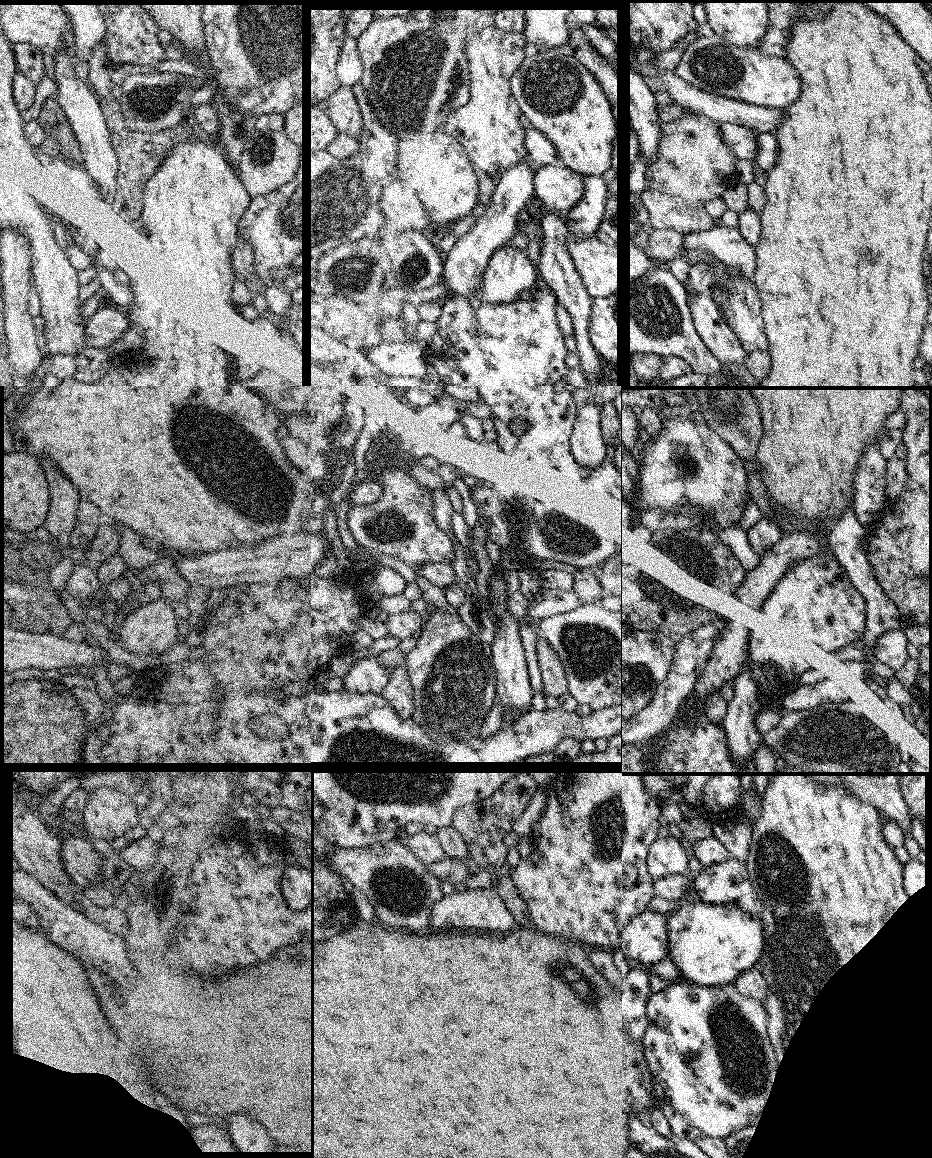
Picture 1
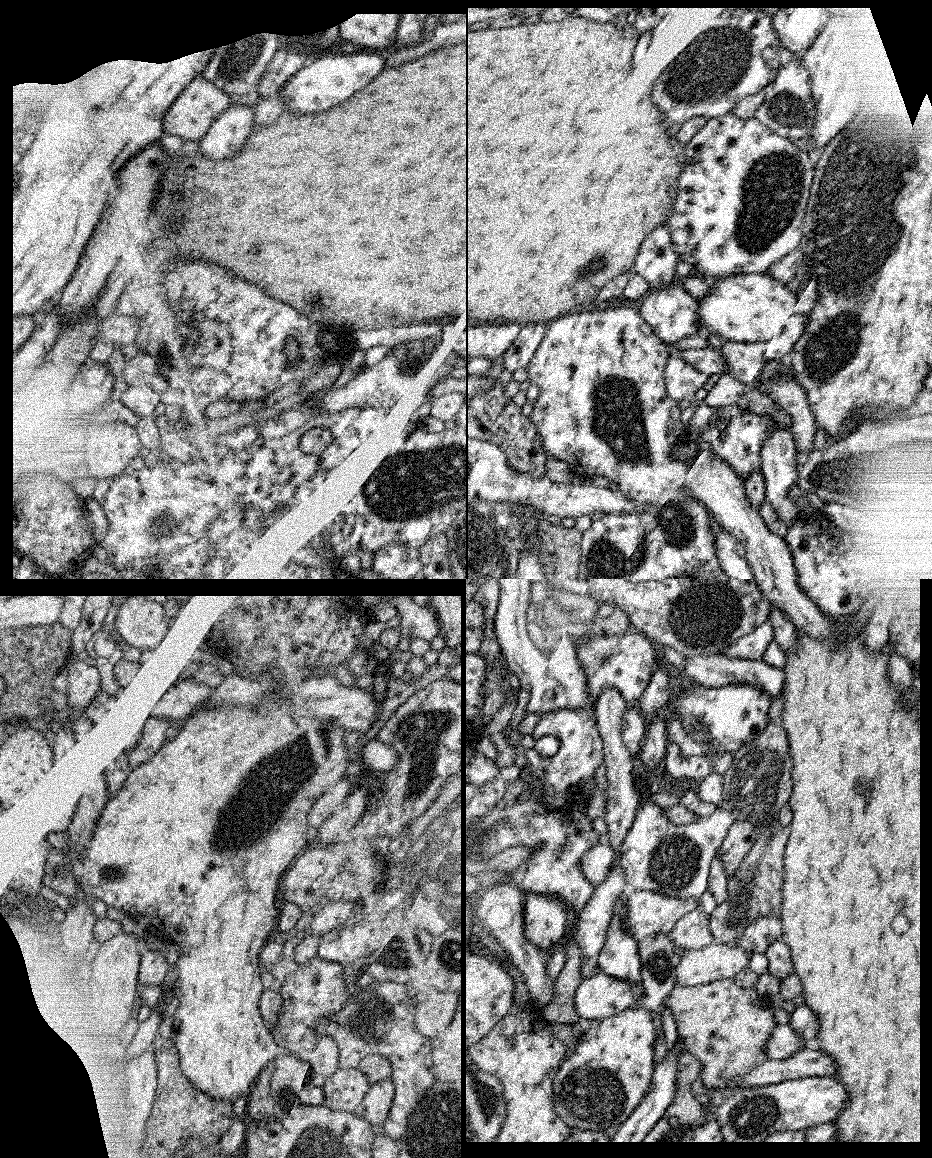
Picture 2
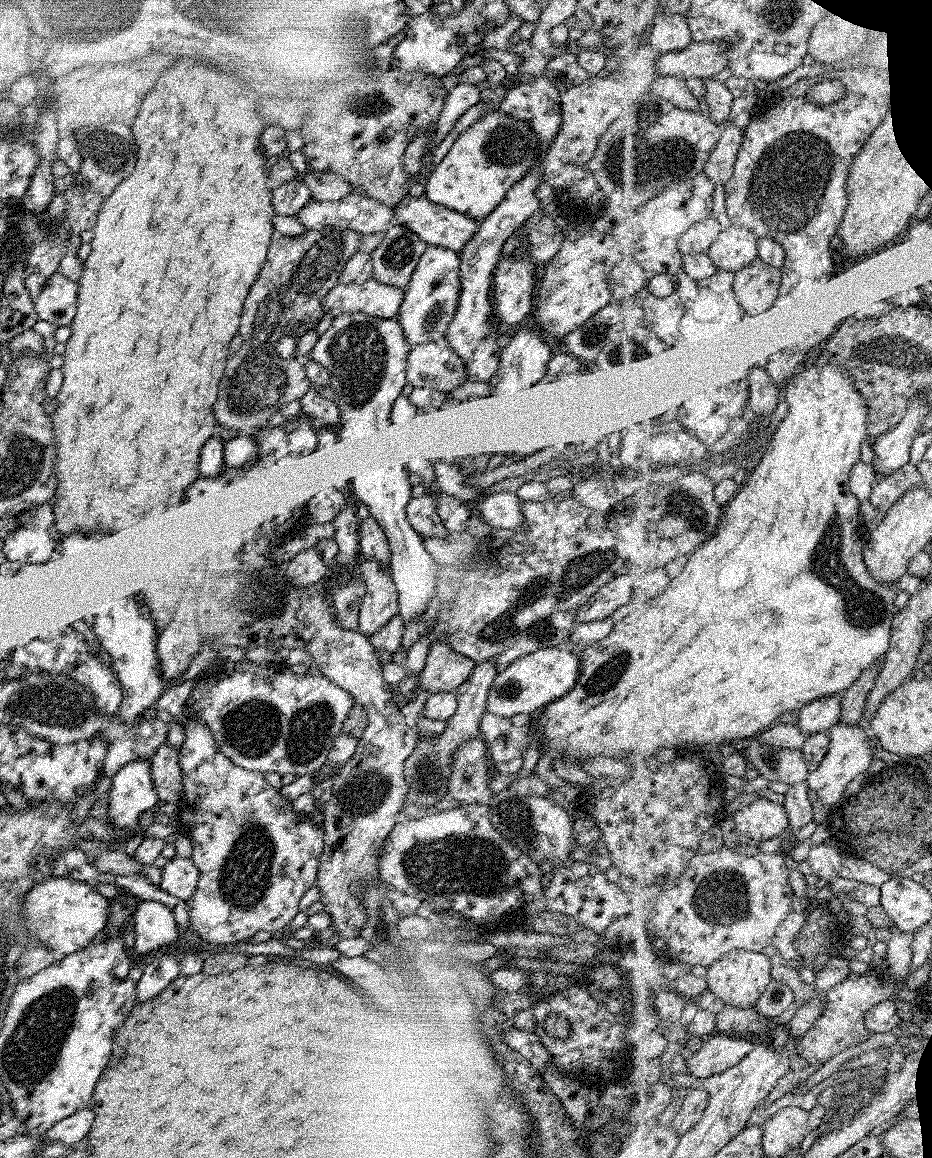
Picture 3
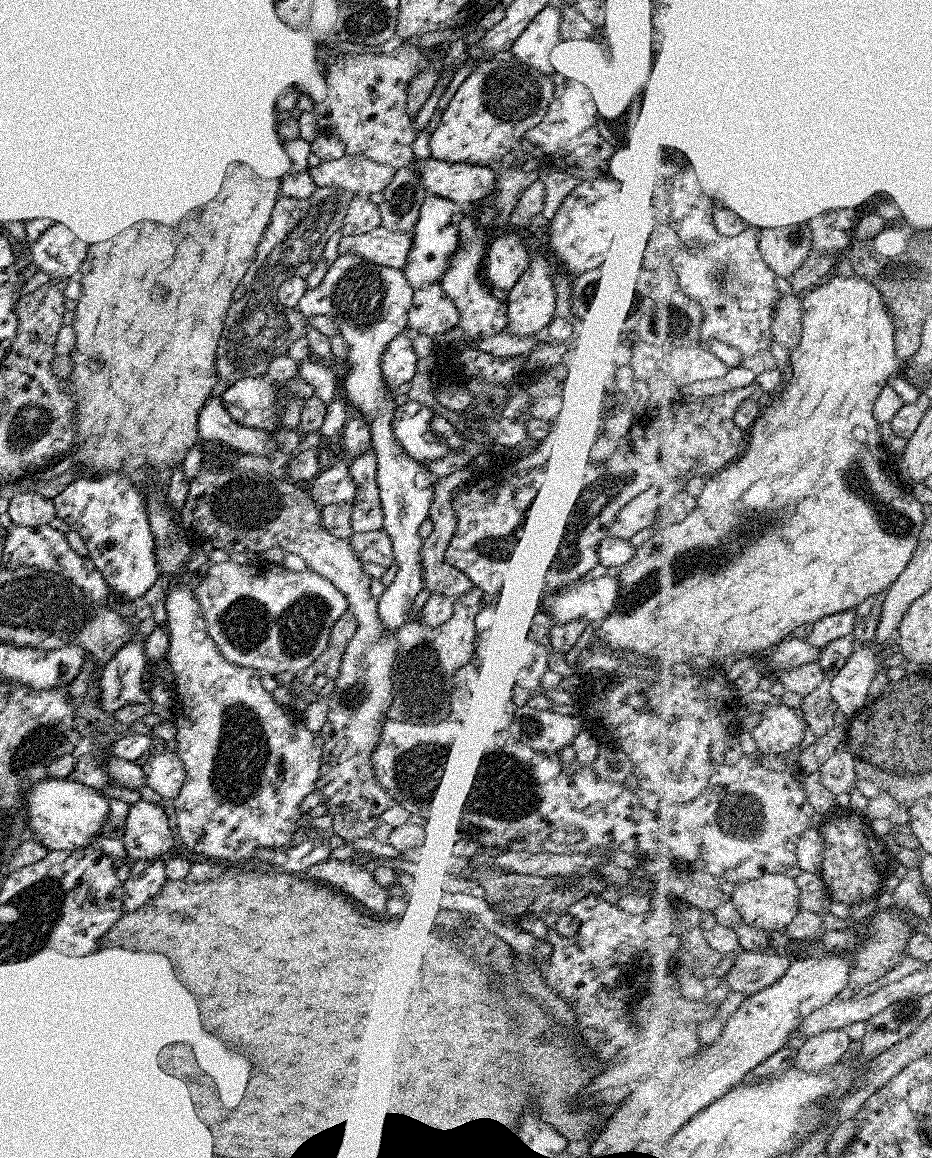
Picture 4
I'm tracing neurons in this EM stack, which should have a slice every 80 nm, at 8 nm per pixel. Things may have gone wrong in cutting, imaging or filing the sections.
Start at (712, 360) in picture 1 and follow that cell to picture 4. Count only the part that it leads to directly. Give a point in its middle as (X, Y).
(370, 301)

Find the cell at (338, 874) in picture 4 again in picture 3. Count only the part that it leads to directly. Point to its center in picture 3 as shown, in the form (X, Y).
(377, 986)

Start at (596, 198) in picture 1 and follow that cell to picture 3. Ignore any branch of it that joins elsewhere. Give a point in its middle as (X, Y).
(431, 299)

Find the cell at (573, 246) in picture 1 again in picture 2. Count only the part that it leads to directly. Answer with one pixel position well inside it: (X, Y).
(651, 912)

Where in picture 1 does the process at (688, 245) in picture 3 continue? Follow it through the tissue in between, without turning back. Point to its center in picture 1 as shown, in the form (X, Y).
(341, 109)

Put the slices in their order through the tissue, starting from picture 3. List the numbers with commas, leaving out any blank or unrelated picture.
3, 4, 2, 1

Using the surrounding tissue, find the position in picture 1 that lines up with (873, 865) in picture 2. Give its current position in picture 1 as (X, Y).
(848, 315)

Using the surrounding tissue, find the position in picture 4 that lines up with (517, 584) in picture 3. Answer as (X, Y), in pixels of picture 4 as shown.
(508, 493)

